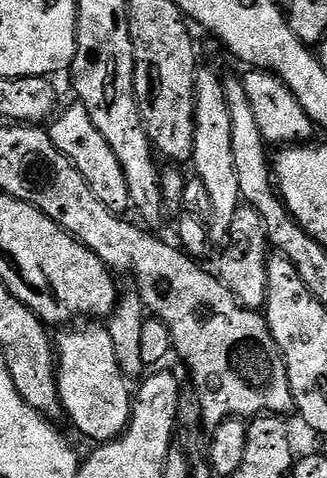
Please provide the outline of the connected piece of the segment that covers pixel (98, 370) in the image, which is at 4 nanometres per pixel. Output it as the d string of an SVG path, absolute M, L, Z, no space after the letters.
M88 322L61 332L64 333L60 337L55 337L54 351L56 385L63 415L72 419L73 426L82 435L96 440L92 442L116 439L124 433L128 419L132 417L133 393L130 388L128 392L129 381L114 358L114 346L110 343L107 327L100 322Z

